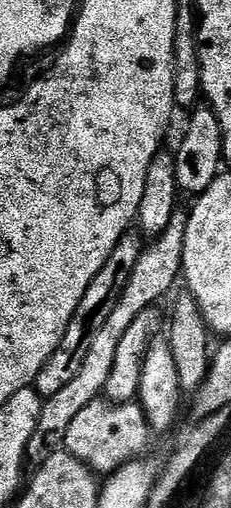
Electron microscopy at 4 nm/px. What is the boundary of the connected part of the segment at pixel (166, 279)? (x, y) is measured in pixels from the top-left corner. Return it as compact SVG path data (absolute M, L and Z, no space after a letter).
M179 209L171 217L171 225L162 235L156 236L153 243L144 248L131 273L131 281L127 281L127 289L123 289L123 297L119 297L119 305L115 305L115 313L107 317L107 325L99 337L95 337L91 345L91 353L87 353L87 361L83 361L83 369L79 369L79 377L75 377L59 393L55 393L41 405L39 425L31 437L31 441L25 450L25 462L30 468L36 469L47 461L56 451L62 450L67 437L67 429L71 421L75 421L76 415L91 401L102 398L107 377L111 377L111 365L115 365L115 353L119 350L119 341L123 341L123 333L135 322L135 317L143 313L148 307L157 307L160 299L176 285L177 279L182 278L184 265L184 235L188 227L189 216L184 210Z

